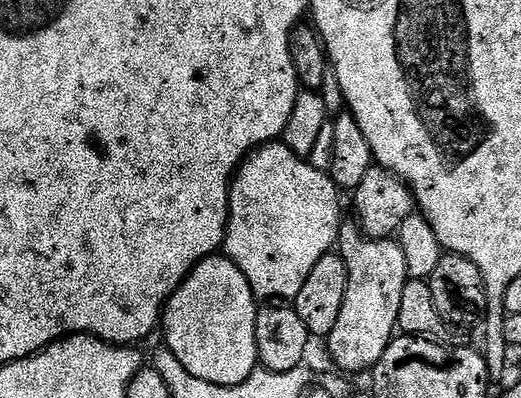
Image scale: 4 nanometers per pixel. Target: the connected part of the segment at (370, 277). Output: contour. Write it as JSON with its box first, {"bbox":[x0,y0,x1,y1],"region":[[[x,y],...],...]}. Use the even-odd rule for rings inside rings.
{"bbox":[327,222,410,373],"region":[[[356,222],[342,223],[337,244],[349,271],[347,294],[343,294],[343,310],[339,310],[339,319],[335,321],[335,330],[331,330],[327,337],[327,344],[342,373],[368,373],[377,367],[379,358],[383,358],[398,331],[399,302],[403,286],[410,280],[407,258],[403,258],[403,250],[396,239],[374,240],[372,236],[365,235]]]}

